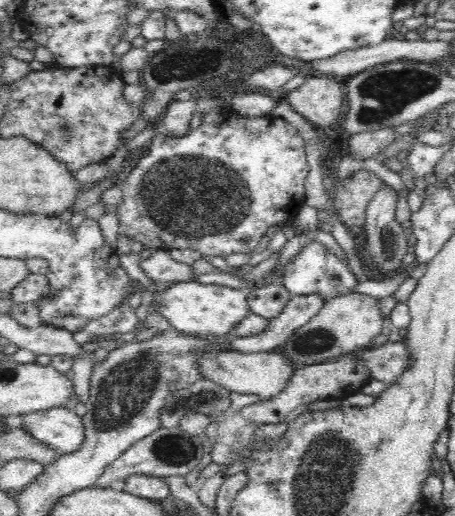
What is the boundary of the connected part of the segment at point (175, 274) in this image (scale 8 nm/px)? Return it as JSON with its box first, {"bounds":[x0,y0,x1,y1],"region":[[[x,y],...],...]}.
{"bounds":[139,249,200,283],"region":[[[163,249],[156,250],[148,260],[140,261],[139,268],[149,279],[161,283],[180,283],[194,280],[200,276],[194,273],[192,266],[188,267],[180,262],[176,263],[170,257],[170,252]]]}

